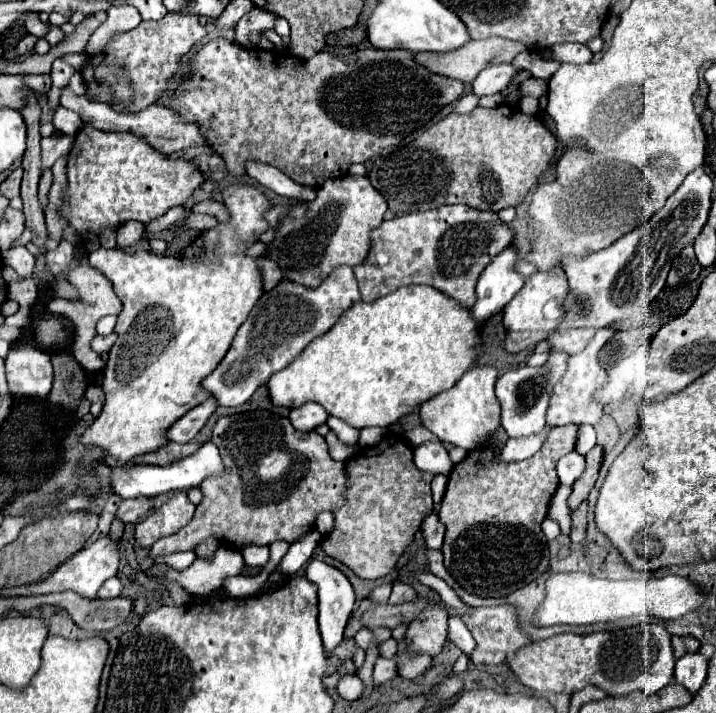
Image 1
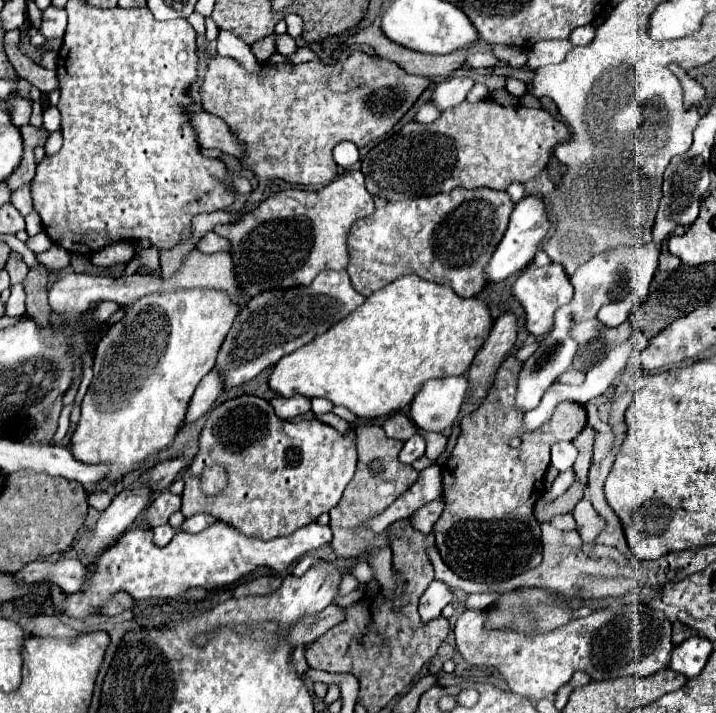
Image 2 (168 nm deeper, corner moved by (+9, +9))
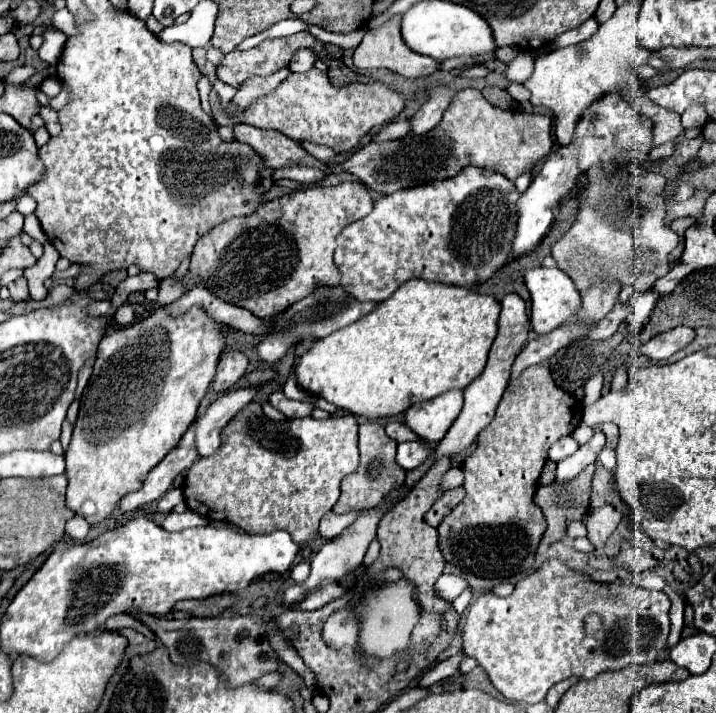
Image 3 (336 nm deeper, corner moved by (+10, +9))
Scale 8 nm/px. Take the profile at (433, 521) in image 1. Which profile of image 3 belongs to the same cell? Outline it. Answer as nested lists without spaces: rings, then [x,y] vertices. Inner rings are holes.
[[[458,487],[458,489],[450,489],[450,491],[444,491],[436,503],[430,507],[430,511],[424,515],[424,521],[432,527],[438,527],[440,521],[444,519],[444,515],[448,515],[464,497],[464,489]]]

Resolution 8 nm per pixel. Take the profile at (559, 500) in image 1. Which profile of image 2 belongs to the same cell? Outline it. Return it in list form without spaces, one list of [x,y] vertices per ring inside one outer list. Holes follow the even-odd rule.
[[[571,513],[555,517],[555,519],[551,521],[551,525],[553,525],[553,527],[557,527],[559,531],[573,531],[573,529],[577,527],[577,525],[575,525],[575,519],[573,519],[573,515],[571,515]]]

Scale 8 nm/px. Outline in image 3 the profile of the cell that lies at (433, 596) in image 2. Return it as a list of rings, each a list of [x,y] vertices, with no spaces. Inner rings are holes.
[[[440,575],[440,579],[436,581],[436,595],[444,601],[454,601],[464,589],[468,587],[468,583],[458,577],[458,575]]]

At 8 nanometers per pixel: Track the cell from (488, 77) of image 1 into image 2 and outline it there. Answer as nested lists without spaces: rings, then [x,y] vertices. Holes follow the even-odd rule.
[[[449,77],[449,79],[435,85],[433,95],[431,95],[431,103],[437,109],[447,111],[447,109],[459,105],[461,101],[465,101],[471,87],[473,87],[471,77]]]

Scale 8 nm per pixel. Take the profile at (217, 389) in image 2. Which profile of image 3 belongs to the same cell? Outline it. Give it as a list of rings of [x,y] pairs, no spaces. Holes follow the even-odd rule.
[[[226,351],[220,357],[216,377],[212,381],[212,391],[214,393],[224,393],[228,391],[248,369],[248,357],[240,351]]]

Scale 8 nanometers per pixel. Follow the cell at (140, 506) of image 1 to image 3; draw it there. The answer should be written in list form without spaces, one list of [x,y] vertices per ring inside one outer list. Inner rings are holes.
[[[236,389],[236,391],[228,391],[222,397],[218,397],[208,411],[196,419],[194,427],[196,427],[196,451],[200,457],[212,455],[218,447],[220,447],[220,431],[222,427],[230,421],[232,415],[236,415],[236,411],[240,411],[240,407],[244,407],[246,403],[250,403],[256,395],[256,389]]]

